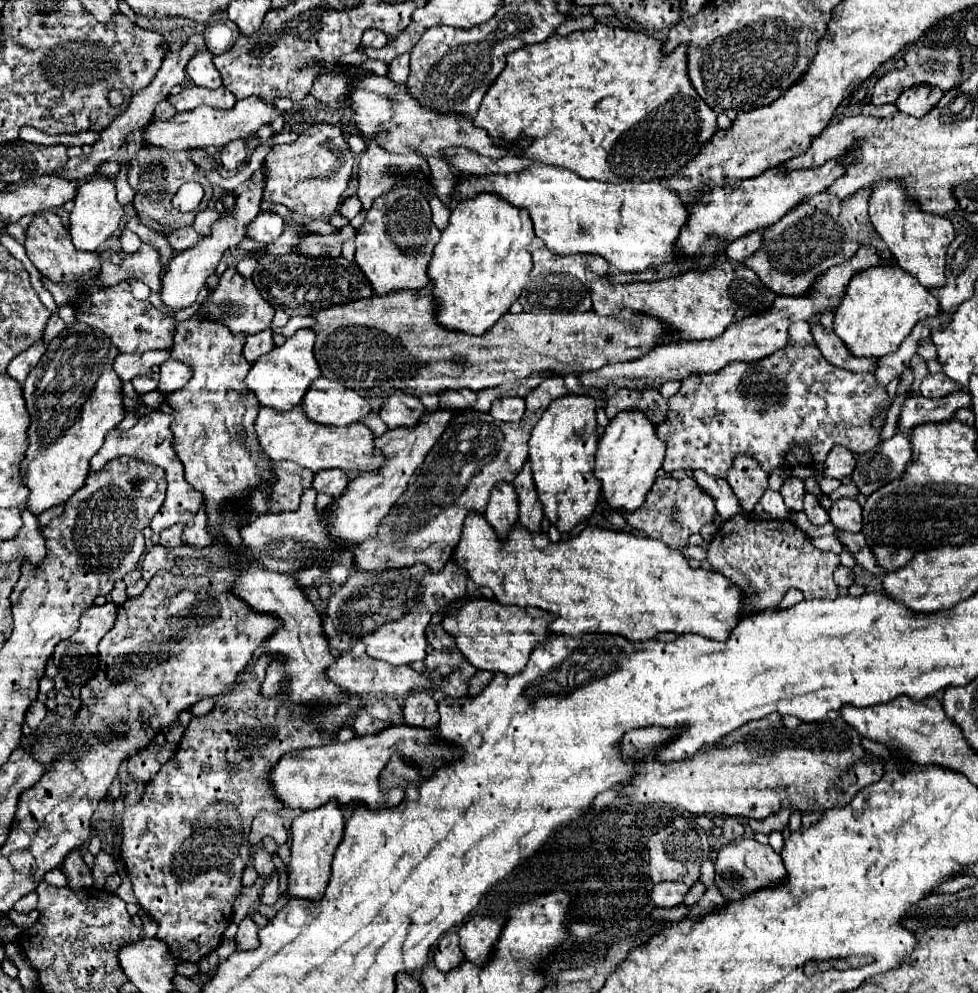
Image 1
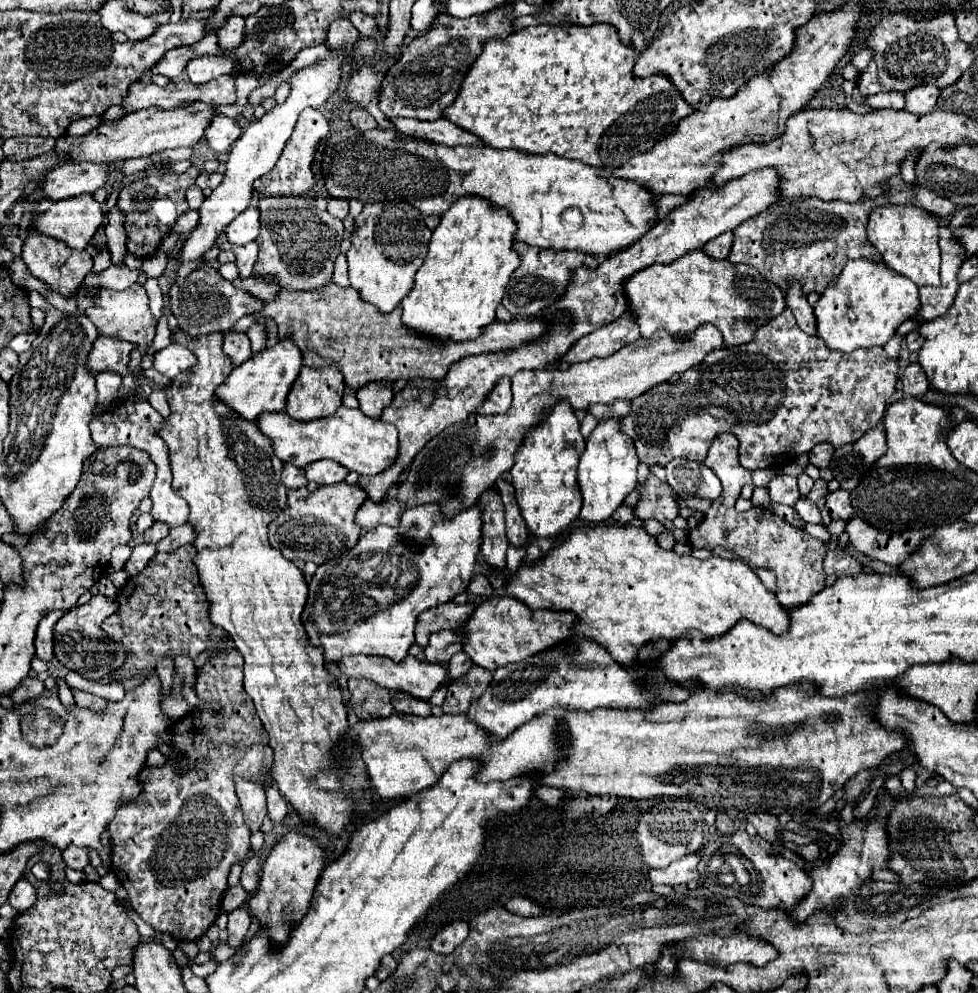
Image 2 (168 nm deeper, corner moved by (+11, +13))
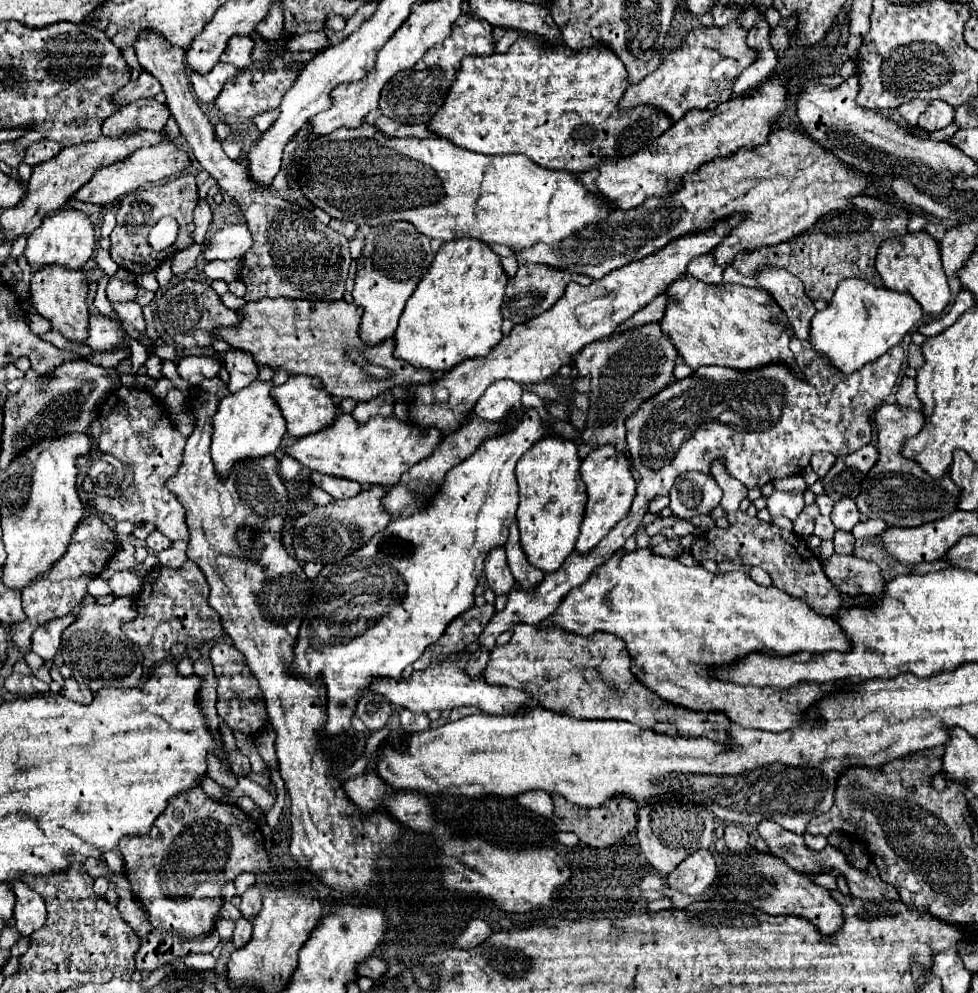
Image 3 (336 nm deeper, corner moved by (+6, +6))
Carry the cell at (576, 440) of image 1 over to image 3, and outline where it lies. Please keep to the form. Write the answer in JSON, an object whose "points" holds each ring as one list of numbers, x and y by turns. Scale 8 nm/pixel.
{"points":[[545,436,529,452,521,456,515,468,519,484,519,508,517,524,521,532,521,546,533,566,543,572,555,572,563,560,575,550,575,542,581,528,581,516,585,514,585,484,579,476,581,458,577,444,561,436]]}

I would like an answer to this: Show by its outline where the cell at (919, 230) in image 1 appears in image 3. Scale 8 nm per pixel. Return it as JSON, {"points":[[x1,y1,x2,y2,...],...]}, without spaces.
{"points":[[907,232,905,236,893,236,881,242,875,260,877,272,881,274,883,286,897,292,909,292,923,308,927,316,941,316,949,304,949,284,941,266,941,254,937,242,925,232]]}

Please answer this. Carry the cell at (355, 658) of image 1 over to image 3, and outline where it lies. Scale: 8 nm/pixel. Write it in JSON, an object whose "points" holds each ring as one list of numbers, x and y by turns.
{"points":[[439,664,437,668,427,668,423,672,413,672,407,680,393,680,393,678,373,678,369,682,371,692,385,696,389,702,407,708,417,714,427,714,431,710,453,710,459,706,477,706,485,714,513,714,523,704,525,696,521,690,501,688,485,682,483,678,469,678,459,666,455,664]]}

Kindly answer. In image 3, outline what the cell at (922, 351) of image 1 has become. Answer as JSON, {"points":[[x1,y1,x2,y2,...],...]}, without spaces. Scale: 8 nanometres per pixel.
{"points":[[909,344,909,350,907,350,907,360,913,368,919,368,923,364,923,352,921,352,921,346,917,344]]}

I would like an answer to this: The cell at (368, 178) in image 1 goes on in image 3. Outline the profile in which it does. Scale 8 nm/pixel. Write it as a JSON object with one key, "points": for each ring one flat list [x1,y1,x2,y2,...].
{"points":[[357,228,357,236,353,236,353,240,349,240,349,248,351,248,351,256,357,260,359,254,361,254,361,248,363,248,363,238,365,238,365,232,361,228]]}

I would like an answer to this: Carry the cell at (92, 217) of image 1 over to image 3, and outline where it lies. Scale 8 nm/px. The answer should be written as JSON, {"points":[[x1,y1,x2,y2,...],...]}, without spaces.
{"points":[[61,208,51,216,45,216,41,226,31,232,25,248,25,256,33,270,39,270,45,264,61,264,69,268,83,268,95,254,97,248,97,234,95,224,91,218,77,208]]}

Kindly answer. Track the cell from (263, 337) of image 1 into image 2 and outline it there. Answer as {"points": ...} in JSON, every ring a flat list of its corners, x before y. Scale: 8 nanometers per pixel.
{"points":[[226,333,224,335,224,353,230,357,232,365,238,367,252,357,250,339,244,333]]}

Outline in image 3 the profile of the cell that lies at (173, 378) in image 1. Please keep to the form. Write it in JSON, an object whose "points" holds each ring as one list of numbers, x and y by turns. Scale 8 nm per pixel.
{"points":[[181,356,177,360,177,372,179,376,189,382,191,386,201,384,205,378,213,378,219,374,219,362,207,356]]}

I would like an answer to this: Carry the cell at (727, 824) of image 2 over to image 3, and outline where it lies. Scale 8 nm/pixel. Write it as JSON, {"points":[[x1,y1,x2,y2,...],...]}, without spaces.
{"points":[[729,824,725,828,725,842,727,842,731,852,745,852,747,846,749,846,749,836,741,826]]}

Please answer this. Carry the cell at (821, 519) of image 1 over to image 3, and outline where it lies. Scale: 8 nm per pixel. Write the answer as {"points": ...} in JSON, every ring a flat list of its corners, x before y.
{"points":[[817,516,813,534,817,534,817,536,819,536,819,538,823,538,823,540,827,540,827,538,833,538,833,534,835,534,835,528,833,528,833,522,831,522,831,518,829,518,829,516]]}

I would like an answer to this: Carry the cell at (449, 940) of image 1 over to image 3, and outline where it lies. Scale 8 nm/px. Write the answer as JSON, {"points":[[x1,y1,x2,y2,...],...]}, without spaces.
{"points":[[473,920,469,928,451,944,451,948,475,948,491,934,491,928,483,920]]}

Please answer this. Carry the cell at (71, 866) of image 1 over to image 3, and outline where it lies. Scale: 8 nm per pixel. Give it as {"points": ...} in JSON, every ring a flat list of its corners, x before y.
{"points":[[85,860,83,864,83,870,91,876,91,878,99,878,99,876,105,876,109,874,109,868,101,862,101,860]]}

